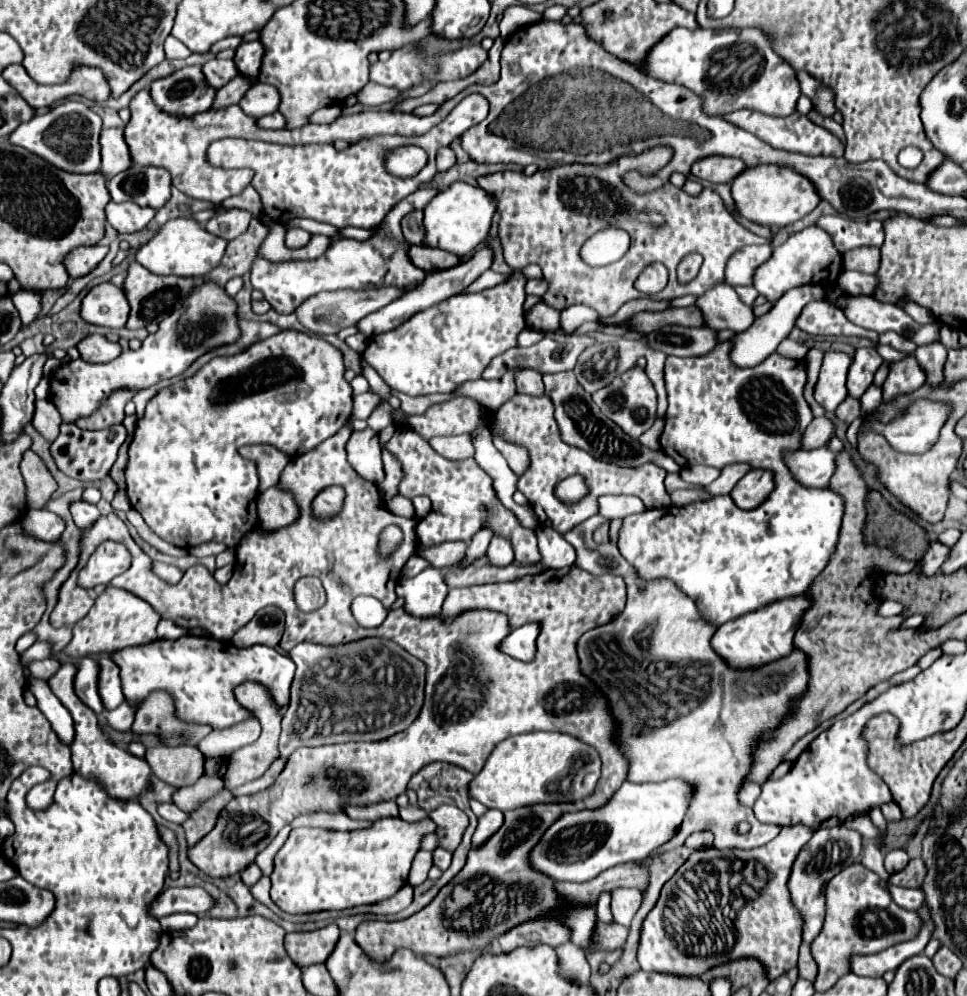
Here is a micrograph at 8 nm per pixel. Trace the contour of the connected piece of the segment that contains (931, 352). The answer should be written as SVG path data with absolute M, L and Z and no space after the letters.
M941 342L929 344L929 346L921 346L915 350L915 358L919 362L919 366L923 368L925 376L927 376L927 384L931 388L941 386L943 382L943 364L947 358L947 350Z

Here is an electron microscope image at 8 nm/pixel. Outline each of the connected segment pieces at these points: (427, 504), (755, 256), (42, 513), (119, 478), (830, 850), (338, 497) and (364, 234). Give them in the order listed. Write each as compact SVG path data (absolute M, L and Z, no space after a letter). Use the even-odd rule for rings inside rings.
M415 496L413 498L413 506L415 506L415 516L417 518L423 518L429 514L431 510L431 500L427 496ZM419 500L425 500L425 502L419 502Z
M745 246L727 264L725 280L731 286L753 286L753 274L757 266L765 264L771 258L771 246Z
M41 508L41 510L29 510L27 516L21 520L21 528L27 536L33 536L43 542L55 542L65 530L65 524L59 516Z
M123 444L121 446L121 450L119 450L119 460L113 464L113 468L111 468L111 478L115 480L115 484L119 486L119 488L125 488L125 484L123 484L123 468L125 468L125 464L127 464L127 444Z
M835 826L835 828L821 828L813 834L813 838L809 840L809 844L805 844L801 848L801 852L797 854L793 868L791 868L791 876L789 876L789 894L791 894L791 902L797 908L797 912L803 918L803 946L799 952L799 978L807 978L807 980L815 980L817 976L817 962L811 954L811 942L813 938L819 934L821 926L823 926L823 918L825 918L825 896L823 896L823 888L825 884L847 864L855 862L855 858L861 854L861 842L863 836L857 830L851 830L847 826Z
M329 486L313 500L312 512L319 520L326 520L341 512L345 500L345 490L341 486Z
M345 227L339 229L340 235L346 238L353 238L357 240L367 240L373 235L373 230L367 230L355 227Z

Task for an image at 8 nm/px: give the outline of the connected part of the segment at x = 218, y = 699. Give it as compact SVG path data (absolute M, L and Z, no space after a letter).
M183 636L177 640L153 640L125 650L111 652L111 660L121 670L123 694L127 702L139 710L141 702L153 690L165 690L173 696L177 718L189 724L209 724L213 730L229 728L253 718L253 712L241 706L235 698L235 688L243 682L257 682L269 688L273 702L279 708L289 704L289 688L295 674L295 662L283 652L257 644L237 648L231 642L217 642L215 638Z

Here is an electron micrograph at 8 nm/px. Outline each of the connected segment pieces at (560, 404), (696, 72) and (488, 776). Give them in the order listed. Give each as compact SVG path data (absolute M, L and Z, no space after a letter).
M557 372L557 374L543 374L543 384L545 384L545 394L553 400L555 404L555 420L561 430L561 440L567 442L569 446L581 448L589 452L593 458L599 458L601 462L617 464L617 466L641 466L645 462L655 462L667 472L679 472L681 468L665 456L661 450L649 450L647 446L641 446L639 440L629 438L613 420L605 418L601 410L597 410L597 404L591 400L591 394L587 394L579 382L575 380L573 372Z
M755 28L725 30L671 30L645 58L645 66L637 66L645 76L671 82L693 90L703 98L703 112L709 116L725 116L733 110L755 110L767 116L789 116L801 96L795 70L785 64L773 50L769 40Z
M529 732L499 742L483 770L469 784L469 796L501 812L541 804L573 802L595 790L599 780L599 754L573 736L561 732Z

